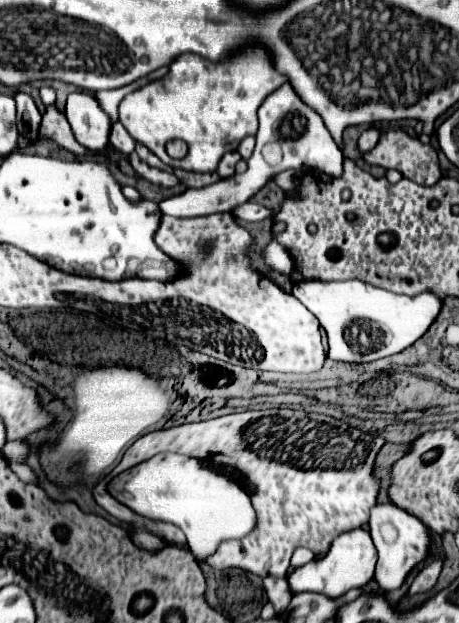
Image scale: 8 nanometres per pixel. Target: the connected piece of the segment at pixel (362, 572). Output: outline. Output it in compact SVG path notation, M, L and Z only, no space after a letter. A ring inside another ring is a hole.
M355 528L345 534L339 534L331 546L329 552L319 558L311 560L309 564L297 568L289 578L291 578L291 590L293 592L319 592L327 594L331 600L341 598L347 590L355 586L367 586L369 580L373 580L373 570L377 564L377 550L373 546L373 540L367 530Z

